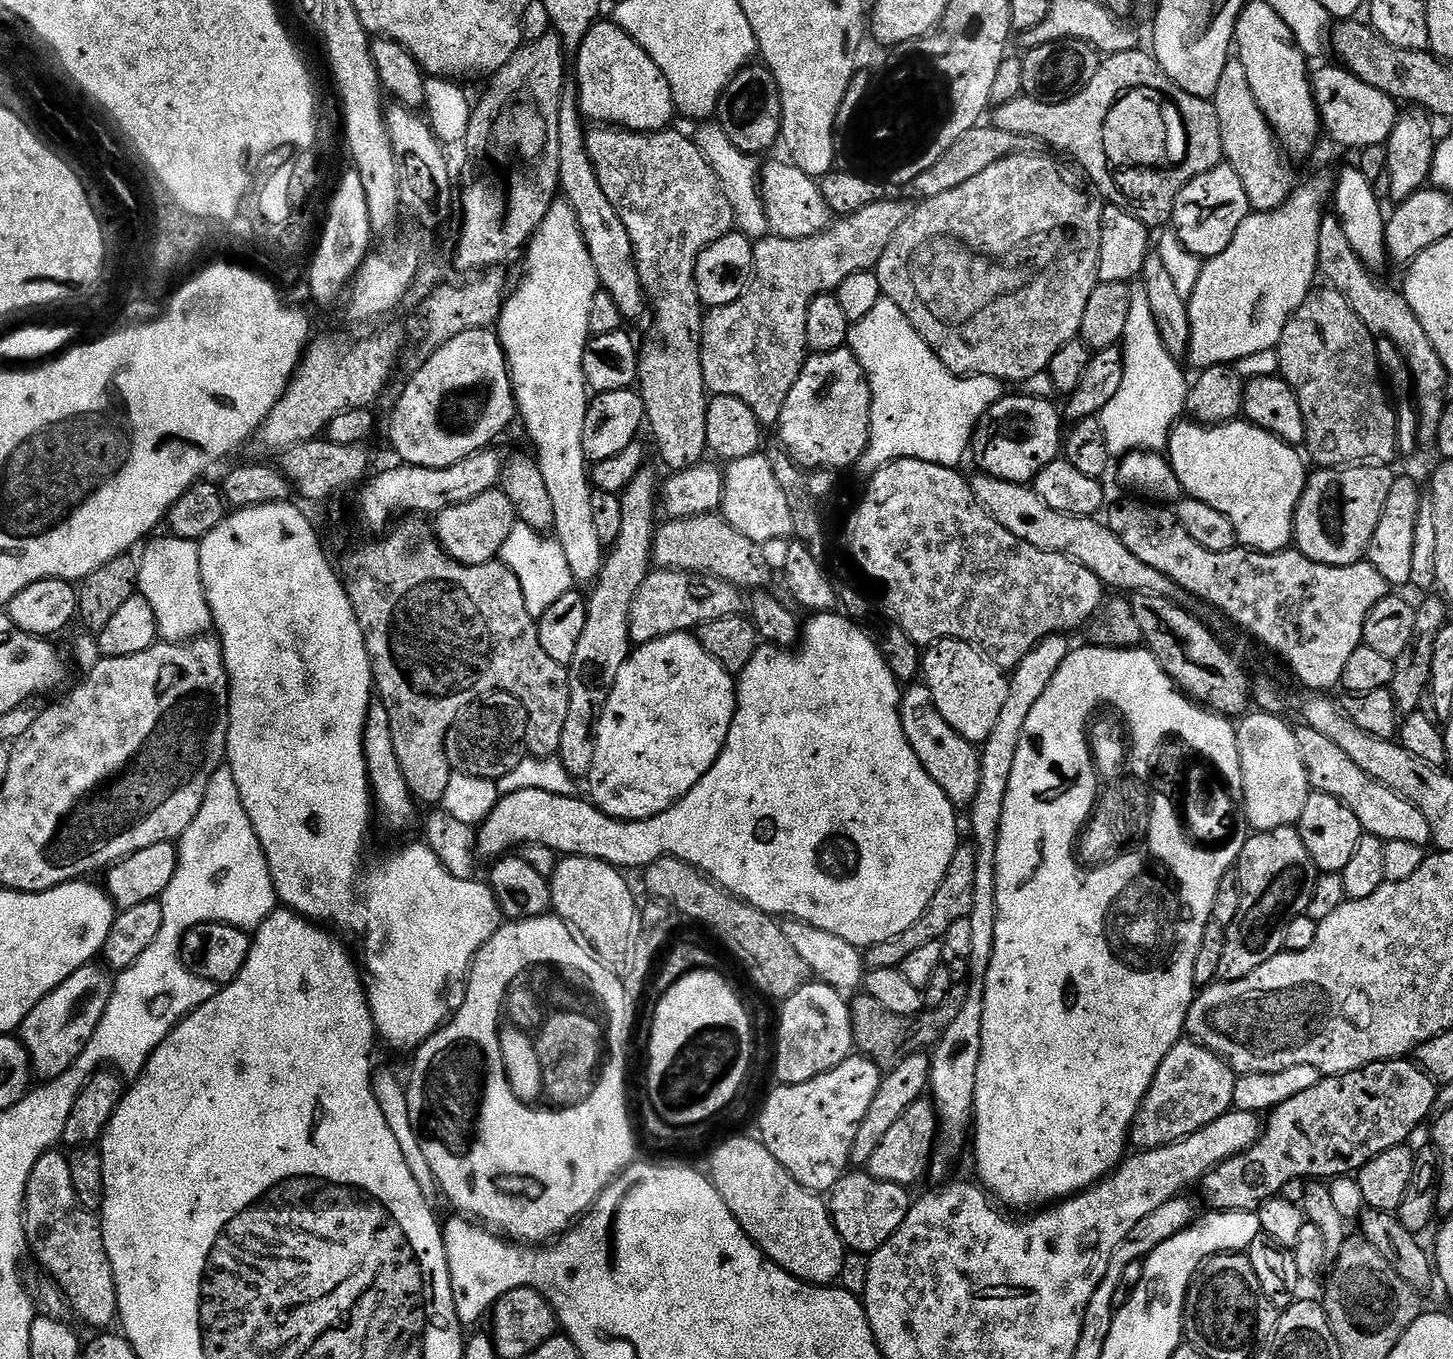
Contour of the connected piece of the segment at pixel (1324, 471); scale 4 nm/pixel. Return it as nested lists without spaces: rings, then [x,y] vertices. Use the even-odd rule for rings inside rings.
[[[1362,464],[1359,466],[1345,466],[1342,468],[1321,468],[1313,471],[1305,479],[1304,493],[1302,494],[1298,506],[1296,507],[1296,521],[1292,524],[1294,533],[1294,544],[1300,553],[1306,558],[1310,558],[1319,564],[1329,564],[1330,566],[1350,566],[1351,564],[1359,564],[1368,555],[1368,547],[1374,538],[1374,530],[1378,530],[1378,522],[1382,522],[1382,510],[1386,510],[1386,498],[1390,495],[1390,486],[1394,486],[1396,476],[1393,469],[1388,466],[1381,466],[1379,464]]]

